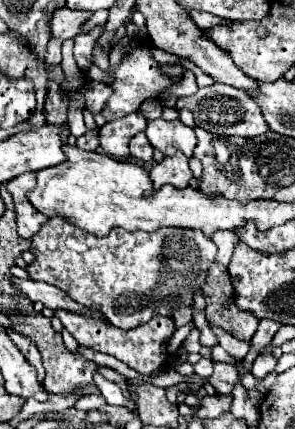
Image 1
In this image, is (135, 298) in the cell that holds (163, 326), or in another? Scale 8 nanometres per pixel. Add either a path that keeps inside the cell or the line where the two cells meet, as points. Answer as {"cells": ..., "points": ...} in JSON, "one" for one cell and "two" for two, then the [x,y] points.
{"cells":"two","points":[[105,319],[112,323],[114,327],[129,331],[144,325],[144,323],[153,319],[155,314],[172,316]]}

